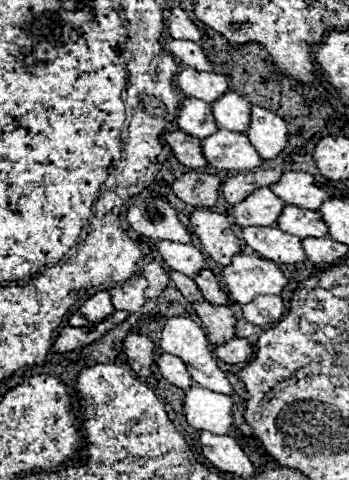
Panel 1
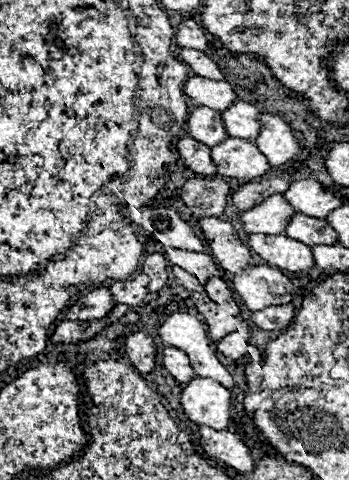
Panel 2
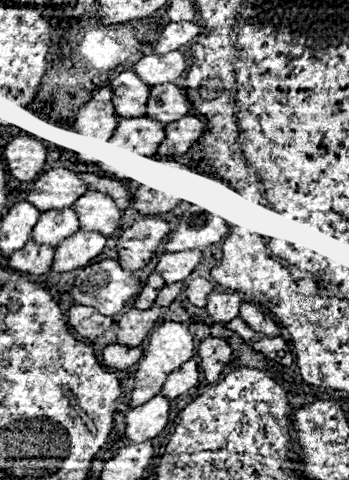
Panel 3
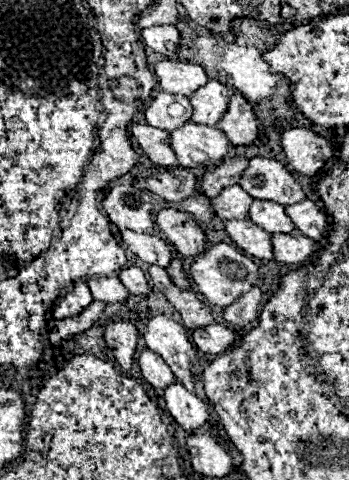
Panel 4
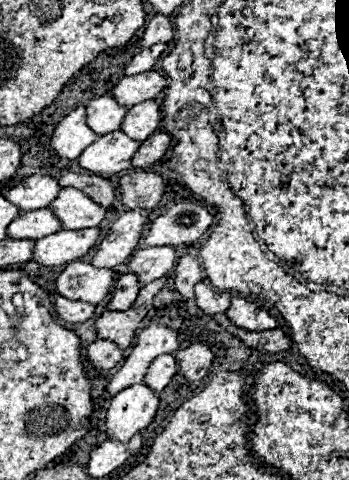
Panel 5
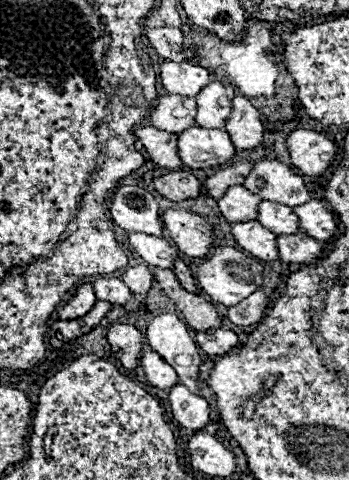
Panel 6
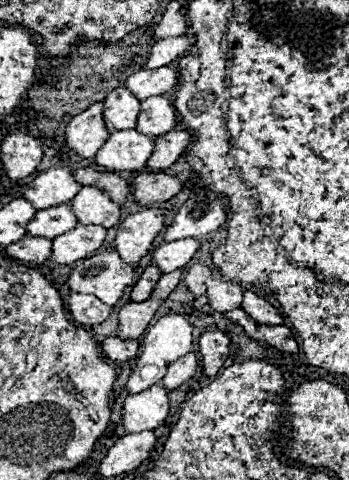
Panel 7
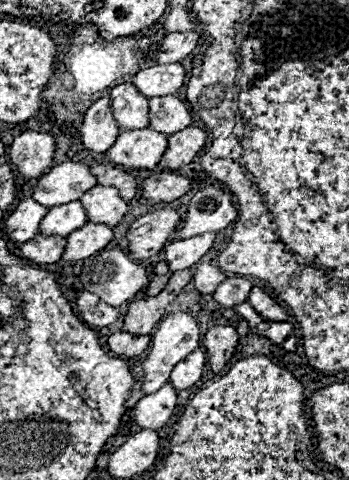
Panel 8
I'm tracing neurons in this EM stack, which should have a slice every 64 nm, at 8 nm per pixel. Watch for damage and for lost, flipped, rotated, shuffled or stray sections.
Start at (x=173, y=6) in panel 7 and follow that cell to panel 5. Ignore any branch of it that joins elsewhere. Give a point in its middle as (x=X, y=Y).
(x=159, y=30)

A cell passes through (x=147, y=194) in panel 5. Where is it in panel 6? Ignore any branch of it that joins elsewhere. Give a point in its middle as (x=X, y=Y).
(x=178, y=186)

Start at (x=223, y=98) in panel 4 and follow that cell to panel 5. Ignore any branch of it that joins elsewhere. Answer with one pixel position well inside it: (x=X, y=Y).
(x=104, y=113)

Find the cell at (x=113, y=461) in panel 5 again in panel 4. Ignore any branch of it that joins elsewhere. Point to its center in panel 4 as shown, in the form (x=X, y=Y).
(x=205, y=456)

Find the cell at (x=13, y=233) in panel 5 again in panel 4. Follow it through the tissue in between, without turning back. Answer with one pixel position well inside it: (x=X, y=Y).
(x=271, y=216)

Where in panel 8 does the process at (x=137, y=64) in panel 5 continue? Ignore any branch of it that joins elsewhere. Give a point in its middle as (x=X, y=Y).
(x=178, y=45)

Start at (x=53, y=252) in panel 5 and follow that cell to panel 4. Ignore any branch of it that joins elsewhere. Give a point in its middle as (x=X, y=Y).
(x=254, y=242)

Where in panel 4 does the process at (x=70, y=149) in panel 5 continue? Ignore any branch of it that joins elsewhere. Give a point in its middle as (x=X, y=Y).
(x=239, y=124)

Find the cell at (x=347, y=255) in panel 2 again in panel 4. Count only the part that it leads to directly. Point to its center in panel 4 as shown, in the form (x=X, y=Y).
(x=291, y=249)

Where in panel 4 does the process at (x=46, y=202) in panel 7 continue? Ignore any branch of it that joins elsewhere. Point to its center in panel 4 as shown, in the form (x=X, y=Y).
(x=265, y=180)

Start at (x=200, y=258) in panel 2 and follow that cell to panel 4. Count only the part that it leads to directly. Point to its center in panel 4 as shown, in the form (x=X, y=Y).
(x=149, y=249)

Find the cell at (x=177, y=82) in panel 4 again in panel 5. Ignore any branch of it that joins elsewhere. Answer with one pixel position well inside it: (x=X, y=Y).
(x=148, y=85)

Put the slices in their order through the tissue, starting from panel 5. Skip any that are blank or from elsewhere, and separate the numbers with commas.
5, 2, 1, 7, 3, 8, 6, 4

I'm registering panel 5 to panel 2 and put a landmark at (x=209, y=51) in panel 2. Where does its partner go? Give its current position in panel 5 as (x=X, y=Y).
(x=143, y=44)

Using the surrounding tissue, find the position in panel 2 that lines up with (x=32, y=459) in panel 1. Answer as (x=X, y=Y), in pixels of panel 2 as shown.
(x=28, y=452)

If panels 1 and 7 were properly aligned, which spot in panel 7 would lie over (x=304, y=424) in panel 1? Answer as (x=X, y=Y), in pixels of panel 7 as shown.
(x=44, y=424)

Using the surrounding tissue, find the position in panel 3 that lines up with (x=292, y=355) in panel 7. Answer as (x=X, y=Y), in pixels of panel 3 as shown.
(x=287, y=369)

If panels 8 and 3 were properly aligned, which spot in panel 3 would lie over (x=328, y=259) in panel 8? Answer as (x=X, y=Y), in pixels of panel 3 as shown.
(x=325, y=269)

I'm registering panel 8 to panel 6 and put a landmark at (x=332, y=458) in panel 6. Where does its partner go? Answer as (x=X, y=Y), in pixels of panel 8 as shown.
(x=16, y=458)

